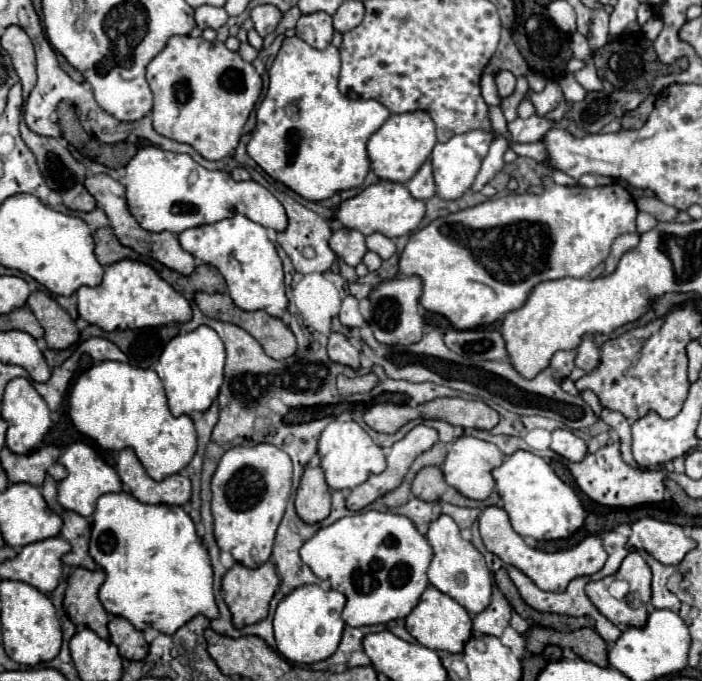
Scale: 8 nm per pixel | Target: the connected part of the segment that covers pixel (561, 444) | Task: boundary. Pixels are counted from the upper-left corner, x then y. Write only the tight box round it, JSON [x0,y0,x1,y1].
[549,428,587,462]

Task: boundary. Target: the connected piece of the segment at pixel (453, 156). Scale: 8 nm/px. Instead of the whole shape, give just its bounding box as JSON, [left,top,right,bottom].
[431,130,493,200]

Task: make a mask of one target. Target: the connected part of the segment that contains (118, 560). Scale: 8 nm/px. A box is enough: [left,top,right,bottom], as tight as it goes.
[89,492,219,634]

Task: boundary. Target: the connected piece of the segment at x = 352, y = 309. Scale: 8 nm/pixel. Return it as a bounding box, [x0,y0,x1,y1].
[339,296,365,328]

